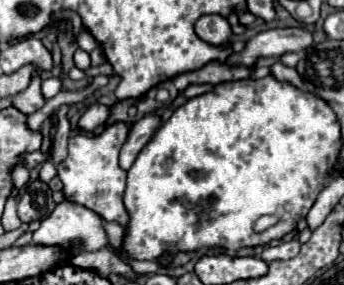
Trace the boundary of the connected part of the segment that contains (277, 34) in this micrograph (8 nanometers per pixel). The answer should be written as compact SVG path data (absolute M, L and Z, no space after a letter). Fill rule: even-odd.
M287 27L287 29L269 29L265 33L249 39L243 53L233 53L227 63L235 65L253 65L257 57L279 57L289 51L305 51L313 45L313 33L303 27Z

